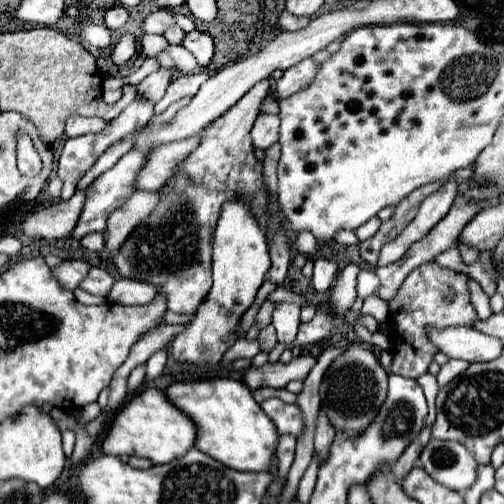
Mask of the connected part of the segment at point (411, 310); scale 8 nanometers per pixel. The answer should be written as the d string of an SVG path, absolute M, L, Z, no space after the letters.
M435 260L421 264L407 276L397 296L389 302L389 326L391 326L389 336L395 340L393 366L389 374L399 374L405 378L419 378L421 374L427 372L437 348L427 340L425 326L439 326L439 328L441 326L471 326L473 320L477 320L477 316L469 300L465 274L443 268Z

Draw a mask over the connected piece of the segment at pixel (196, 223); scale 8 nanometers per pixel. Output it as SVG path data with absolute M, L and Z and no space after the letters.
M261 80L255 84L233 108L229 108L223 116L215 120L215 124L209 124L203 130L201 144L195 148L177 168L177 174L167 180L163 186L163 196L157 208L151 212L149 218L145 218L125 240L125 244L115 252L113 262L121 274L121 278L131 278L131 280L141 280L149 282L157 288L161 296L167 300L167 308L175 314L195 314L199 304L205 300L209 288L211 288L211 244L213 244L213 232L217 226L217 218L221 212L221 206L231 200L233 196L239 194L249 194L253 196L253 212L257 214L257 220L267 232L269 226L269 216L267 216L267 192L263 184L263 166L257 162L253 154L253 144L249 130L259 114L263 98L269 94L269 80Z

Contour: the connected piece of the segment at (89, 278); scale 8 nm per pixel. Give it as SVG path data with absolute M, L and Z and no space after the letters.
M91 268L89 274L85 276L85 280L79 284L79 288L83 288L89 294L95 294L95 296L105 296L111 290L113 282L115 282L113 276L109 272L105 272L103 268Z

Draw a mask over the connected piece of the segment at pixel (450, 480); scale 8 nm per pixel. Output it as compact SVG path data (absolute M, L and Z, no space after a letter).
M429 440L419 456L425 472L439 484L465 492L477 478L477 462L459 442Z

